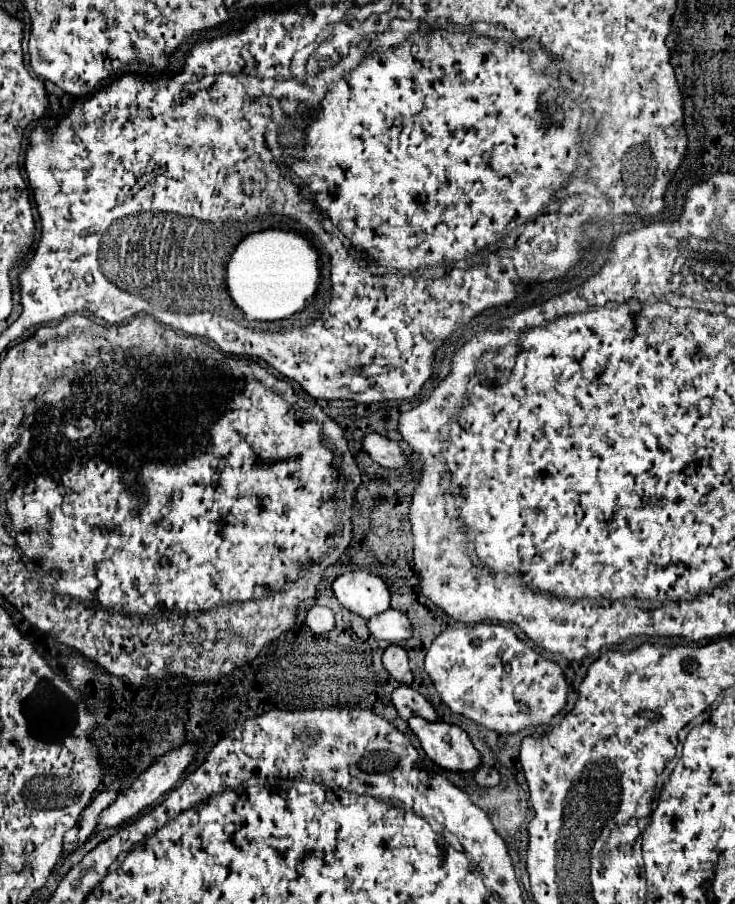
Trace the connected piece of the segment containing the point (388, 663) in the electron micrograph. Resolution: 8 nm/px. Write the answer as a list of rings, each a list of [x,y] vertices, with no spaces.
[[[390,645],[386,647],[384,655],[382,655],[382,663],[386,667],[386,671],[400,683],[404,685],[410,685],[414,681],[412,677],[412,671],[408,667],[408,653],[404,647],[400,645]]]

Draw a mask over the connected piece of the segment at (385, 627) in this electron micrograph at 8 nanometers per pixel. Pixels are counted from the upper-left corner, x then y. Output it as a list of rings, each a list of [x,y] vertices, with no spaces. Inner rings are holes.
[[[388,609],[380,615],[374,615],[368,619],[368,629],[376,639],[388,641],[388,643],[400,643],[412,637],[412,621],[408,615]]]

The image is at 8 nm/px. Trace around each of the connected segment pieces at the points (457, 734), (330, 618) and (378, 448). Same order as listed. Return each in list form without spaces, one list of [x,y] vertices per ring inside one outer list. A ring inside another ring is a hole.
[[[412,717],[408,725],[418,735],[426,755],[438,767],[448,771],[474,771],[482,763],[480,751],[458,725],[442,721],[430,723],[422,717]]]
[[[314,605],[308,615],[306,615],[306,625],[314,631],[314,633],[330,633],[336,623],[334,623],[334,613],[328,607],[320,607]]]
[[[368,433],[364,437],[364,449],[372,455],[372,461],[376,461],[378,465],[382,465],[386,469],[404,471],[410,465],[410,461],[402,453],[400,445],[396,441],[390,441],[388,437],[378,435],[378,433]]]

